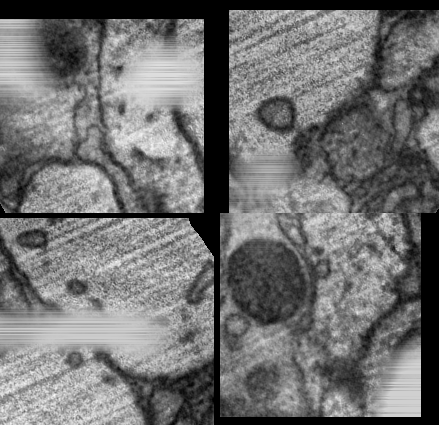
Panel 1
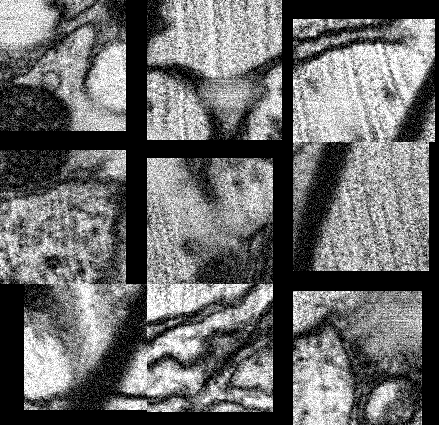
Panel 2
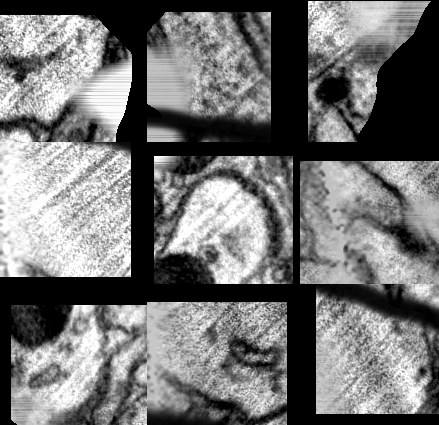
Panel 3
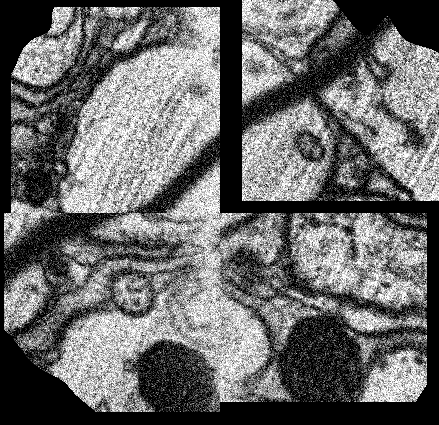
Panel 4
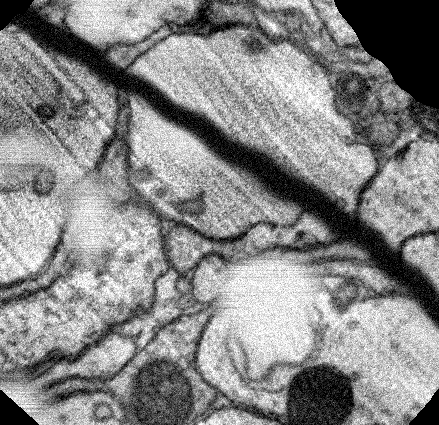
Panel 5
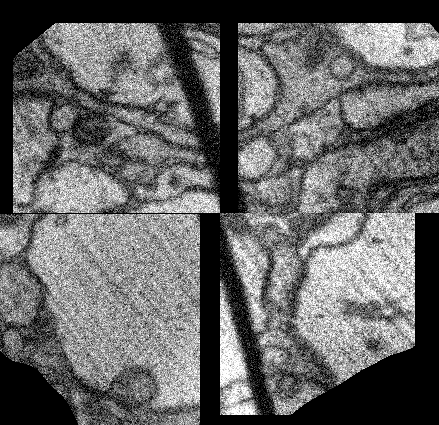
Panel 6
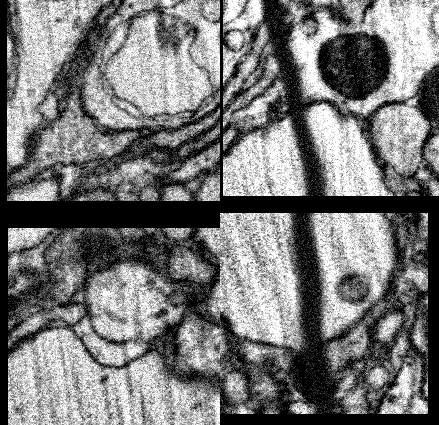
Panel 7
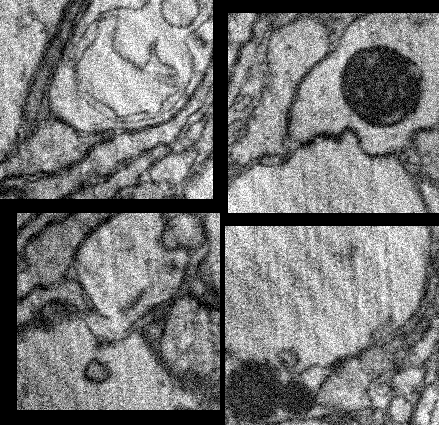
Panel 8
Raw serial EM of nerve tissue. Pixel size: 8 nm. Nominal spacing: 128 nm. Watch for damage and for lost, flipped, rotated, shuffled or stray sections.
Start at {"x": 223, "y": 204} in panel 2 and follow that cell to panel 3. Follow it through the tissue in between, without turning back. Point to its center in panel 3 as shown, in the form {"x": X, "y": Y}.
{"x": 366, "y": 76}

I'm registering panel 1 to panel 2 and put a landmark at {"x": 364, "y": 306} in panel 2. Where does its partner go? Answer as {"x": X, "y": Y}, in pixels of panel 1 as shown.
{"x": 386, "y": 124}

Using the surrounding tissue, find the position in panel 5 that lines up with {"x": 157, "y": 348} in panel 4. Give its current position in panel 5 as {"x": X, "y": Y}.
{"x": 326, "y": 361}

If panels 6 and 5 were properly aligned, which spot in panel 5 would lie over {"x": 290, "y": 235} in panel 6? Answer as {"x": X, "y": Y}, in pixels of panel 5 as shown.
{"x": 116, "y": 181}

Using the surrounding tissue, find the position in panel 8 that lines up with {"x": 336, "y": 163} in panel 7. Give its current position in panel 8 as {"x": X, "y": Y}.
{"x": 370, "y": 186}

